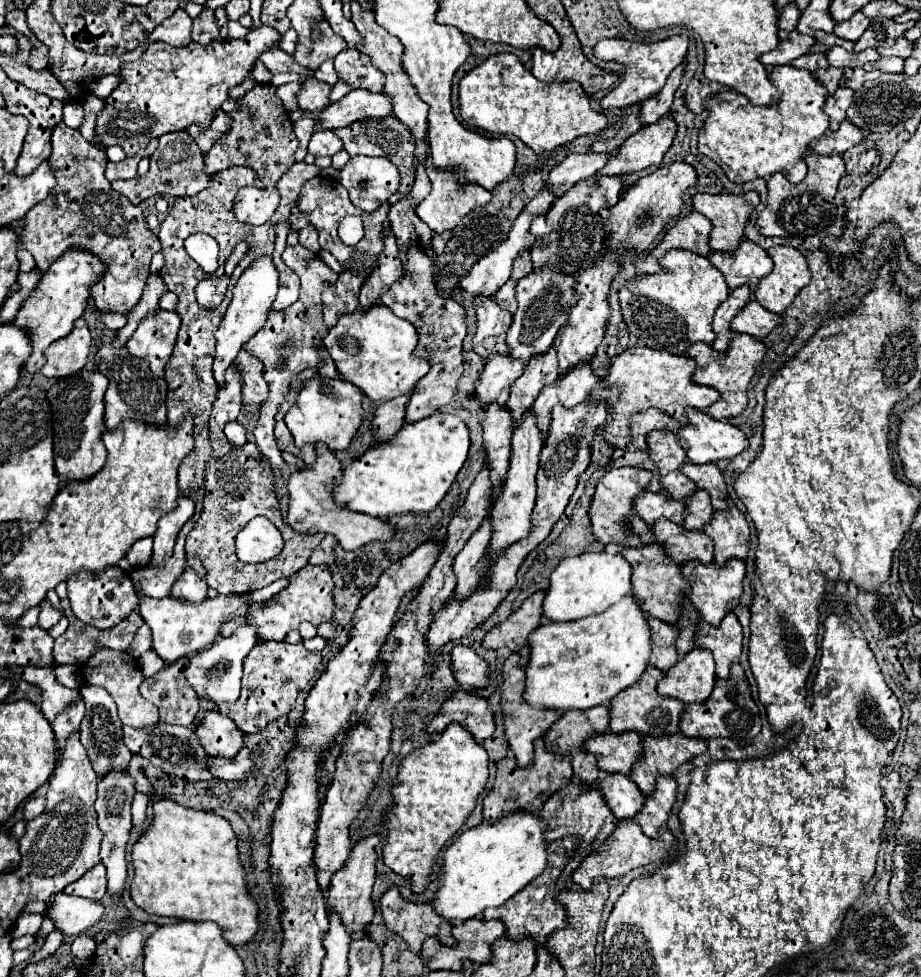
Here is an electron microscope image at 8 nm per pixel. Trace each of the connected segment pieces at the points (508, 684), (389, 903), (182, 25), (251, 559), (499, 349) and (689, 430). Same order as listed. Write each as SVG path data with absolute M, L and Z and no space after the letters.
M511 653L507 657L507 661L503 663L503 715L505 715L505 735L509 741L511 751L515 753L515 759L519 763L519 767L527 767L533 761L533 743L535 739L543 737L545 731L561 717L561 711L557 709L541 709L541 707L533 707L523 699L523 691L525 691L525 669L519 667L519 655Z
M391 887L381 897L381 913L385 925L401 935L413 951L419 951L427 937L437 935L439 941L447 947L457 945L449 921L441 921L437 913L433 913L431 903L411 903L403 899L401 887Z
M177 9L171 17L165 19L165 23L157 25L151 33L151 41L163 41L173 47L185 47L191 43L191 17L185 13L185 9Z
M255 517L245 525L237 539L237 555L245 563L259 563L275 557L283 547L281 531L263 517Z
M479 297L477 303L477 333L473 337L473 351L479 355L501 353L507 355L507 331L511 325L513 315L497 305L493 297Z
M687 409L689 425L679 431L679 443L693 463L733 459L749 447L745 433L727 421L717 421L699 409Z

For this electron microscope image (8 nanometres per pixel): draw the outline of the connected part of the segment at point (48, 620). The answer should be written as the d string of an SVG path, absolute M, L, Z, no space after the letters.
M41 601L39 603L41 605L41 615L39 615L39 625L43 627L43 629L49 629L49 627L53 627L57 621L59 621L59 617L61 617L61 613L49 603L49 601Z

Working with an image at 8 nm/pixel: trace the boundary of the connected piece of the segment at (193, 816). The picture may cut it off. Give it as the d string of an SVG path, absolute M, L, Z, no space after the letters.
M161 799L153 805L153 823L143 833L143 837L135 843L131 857L135 867L135 877L131 885L131 897L133 901L153 915L165 915L165 917L177 917L183 921L215 921L221 925L225 939L229 945L245 945L249 943L257 931L259 931L259 905L253 899L247 881L245 881L245 867L239 857L239 839L233 833L233 827L227 819L207 813L207 811L195 811L189 807L183 807L181 803L175 803L171 799Z

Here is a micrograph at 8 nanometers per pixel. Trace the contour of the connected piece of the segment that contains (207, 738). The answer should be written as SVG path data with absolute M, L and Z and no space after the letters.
M209 711L195 733L211 757L235 757L245 745L245 733L241 733L241 729L237 729L229 717L217 711Z

